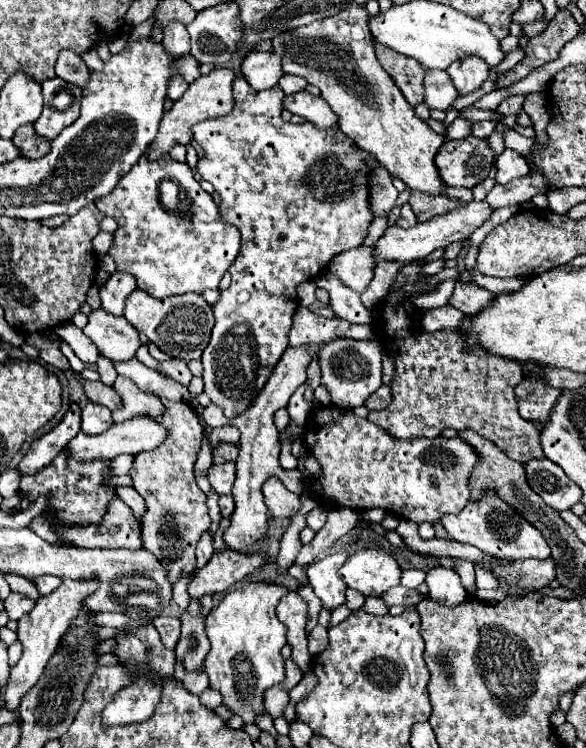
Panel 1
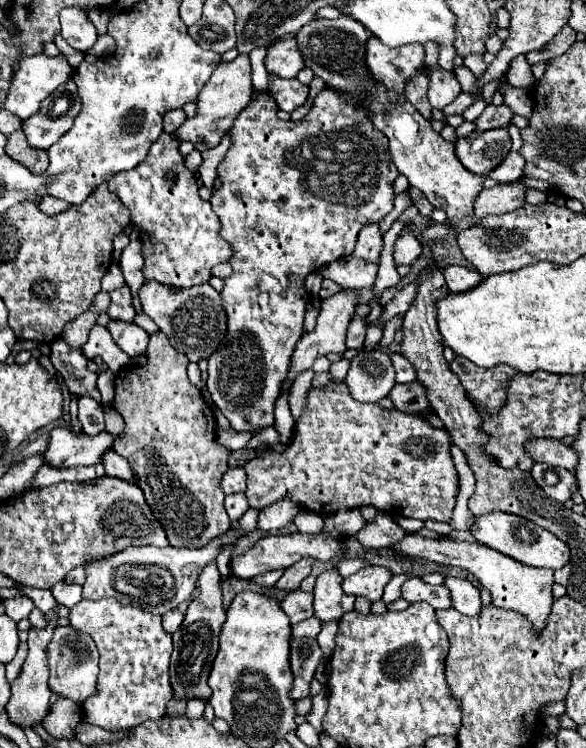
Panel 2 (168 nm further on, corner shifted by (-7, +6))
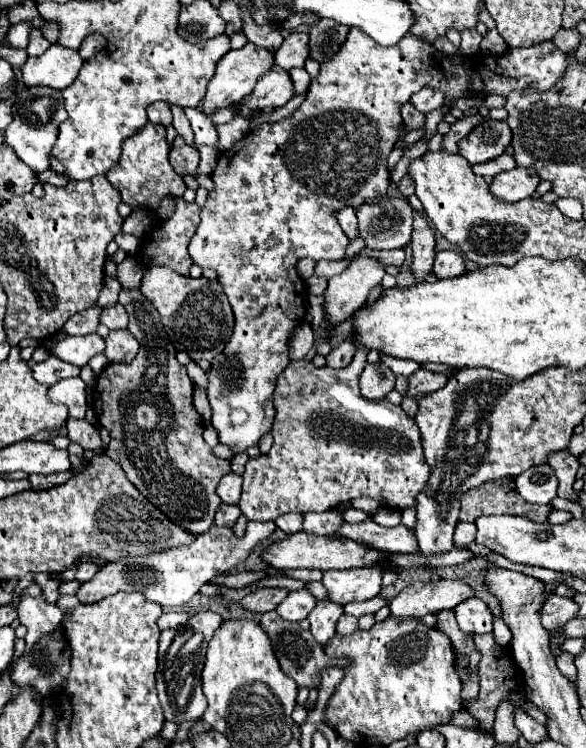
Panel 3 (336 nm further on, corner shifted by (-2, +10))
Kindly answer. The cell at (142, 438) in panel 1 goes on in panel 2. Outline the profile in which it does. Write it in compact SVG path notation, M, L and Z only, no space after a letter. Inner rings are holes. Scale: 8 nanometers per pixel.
M57 427L51 431L49 449L43 453L45 465L53 469L69 469L79 465L95 465L103 453L113 447L113 435L101 431L97 437L73 435L69 427Z

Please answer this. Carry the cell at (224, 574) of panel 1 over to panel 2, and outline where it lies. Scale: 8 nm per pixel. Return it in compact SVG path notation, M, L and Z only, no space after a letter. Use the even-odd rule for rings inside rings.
M293 533L293 535L271 535L271 537L263 537L255 543L253 549L249 549L247 553L239 555L233 559L233 573L235 577L239 579L253 579L261 573L267 573L267 571L273 571L273 569L287 569L291 567L293 563L297 563L299 559L315 559L315 561L333 561L335 557L341 557L343 555L343 539L335 539L327 533L317 533L317 535L311 535L311 533Z

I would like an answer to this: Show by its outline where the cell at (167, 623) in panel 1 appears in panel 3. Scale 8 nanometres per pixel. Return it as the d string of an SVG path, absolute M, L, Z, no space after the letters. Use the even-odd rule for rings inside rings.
M164 613L160 619L158 619L158 627L160 629L176 629L178 625L184 625L188 621L188 613Z

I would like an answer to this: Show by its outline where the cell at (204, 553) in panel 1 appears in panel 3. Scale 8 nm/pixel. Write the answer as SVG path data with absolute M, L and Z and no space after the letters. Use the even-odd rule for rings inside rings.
M200 611L190 617L186 627L168 629L160 635L160 651L158 651L158 697L164 707L164 717L168 721L186 721L202 717L206 711L206 697L202 693L202 669L204 669L204 653L208 649L208 641L214 631L222 623L222 617L214 611Z

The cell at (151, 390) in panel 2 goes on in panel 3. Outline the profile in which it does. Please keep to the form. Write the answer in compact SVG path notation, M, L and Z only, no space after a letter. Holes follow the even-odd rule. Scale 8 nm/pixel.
M138 289L120 291L118 299L124 309L128 311L130 323L128 331L138 337L140 351L130 363L108 363L108 367L98 375L96 387L94 387L94 407L98 413L100 425L104 425L110 431L110 443L108 443L108 457L118 461L118 465L124 469L126 477L136 485L136 489L148 497L152 505L156 505L164 515L182 527L184 531L192 535L206 533L214 525L214 513L220 507L220 497L216 495L218 481L230 471L230 461L220 459L214 455L212 447L206 445L202 439L204 423L202 415L196 411L192 403L194 383L190 381L186 367L176 361L176 349L166 343L164 329L158 317L158 311L142 297Z

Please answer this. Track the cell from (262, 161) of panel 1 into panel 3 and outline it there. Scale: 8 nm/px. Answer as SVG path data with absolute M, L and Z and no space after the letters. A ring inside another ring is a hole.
M350 29L346 43L334 61L322 65L318 77L310 83L304 103L292 117L278 123L262 123L232 151L224 151L212 171L214 189L200 211L200 225L192 237L188 251L196 265L210 267L218 273L230 307L234 311L234 331L224 351L214 357L208 371L208 401L212 405L212 427L220 435L220 443L232 445L236 453L256 445L274 421L274 389L278 375L288 365L288 343L294 329L306 317L306 283L296 273L296 263L304 257L342 259L348 237L338 225L336 213L344 207L360 207L386 197L390 173L386 167L388 153L394 149L402 117L400 107L422 87L440 89L446 97L466 97L470 91L484 95L522 89L536 81L538 89L550 89L566 71L566 55L552 41L532 45L528 49L508 49L504 55L468 55L458 67L448 55L426 45L420 37L406 33L396 47L382 47L366 37L360 29Z

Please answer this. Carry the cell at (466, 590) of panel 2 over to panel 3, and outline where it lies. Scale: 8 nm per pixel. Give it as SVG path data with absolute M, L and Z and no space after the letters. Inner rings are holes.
M470 597L454 607L458 627L464 633L490 633L492 631L492 611L478 597Z

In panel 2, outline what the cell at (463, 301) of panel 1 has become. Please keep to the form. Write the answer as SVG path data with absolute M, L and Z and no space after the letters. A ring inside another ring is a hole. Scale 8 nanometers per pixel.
M463 265L443 267L443 277L447 281L449 291L453 293L463 293L465 289L473 289L481 281L481 275L475 269L467 269Z

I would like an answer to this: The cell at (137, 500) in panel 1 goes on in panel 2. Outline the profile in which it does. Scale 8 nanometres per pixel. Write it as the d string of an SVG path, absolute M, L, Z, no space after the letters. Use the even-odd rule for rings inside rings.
M109 449L105 455L103 455L103 461L105 465L105 473L109 477L119 477L119 479L125 479L125 481L131 481L135 483L135 475L131 471L131 465L127 465L127 459L119 457L113 449Z

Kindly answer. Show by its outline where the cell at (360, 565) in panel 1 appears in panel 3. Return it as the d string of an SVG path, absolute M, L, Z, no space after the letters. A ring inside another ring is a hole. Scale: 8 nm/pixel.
M376 567L326 571L322 581L328 589L328 599L346 605L350 601L366 601L378 595L382 589L382 571Z

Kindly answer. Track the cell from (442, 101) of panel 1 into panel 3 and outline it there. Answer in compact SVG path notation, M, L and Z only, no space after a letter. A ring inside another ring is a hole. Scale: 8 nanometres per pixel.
M424 87L418 93L414 93L414 97L410 99L414 103L414 107L422 113L430 113L432 109L438 109L444 103L444 95L438 89L430 89Z

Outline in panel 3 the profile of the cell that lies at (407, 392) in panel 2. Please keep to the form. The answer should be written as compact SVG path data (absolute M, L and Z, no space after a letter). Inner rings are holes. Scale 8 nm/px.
M418 369L414 371L410 377L408 377L408 391L406 391L406 397L418 401L438 389L442 389L446 385L448 377L442 375L442 373L432 373L432 371L426 371L426 369Z

